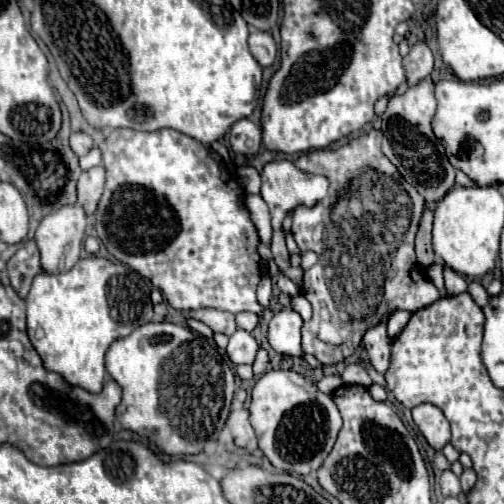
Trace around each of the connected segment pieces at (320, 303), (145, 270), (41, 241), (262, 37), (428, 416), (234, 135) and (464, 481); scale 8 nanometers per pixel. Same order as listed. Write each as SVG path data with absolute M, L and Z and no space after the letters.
M371 130L351 140L339 150L305 152L295 160L295 166L307 174L319 174L329 180L327 198L311 208L299 206L293 214L291 232L299 250L313 250L319 258L317 264L305 270L303 276L303 296L313 306L313 318L303 324L301 348L305 354L313 354L323 364L339 364L339 360L347 360L359 348L363 334L369 328L389 320L391 312L399 308L423 308L437 300L439 292L421 272L413 250L413 240L425 210L425 200L415 188L411 188L411 184L403 180L397 168L381 152L379 130Z
M113 130L101 144L101 152L103 152L103 162L105 162L105 170L107 170L107 186L103 192L103 198L99 202L99 208L95 212L95 230L97 236L101 238L103 246L123 264L131 266L135 272L139 272L143 278L151 280L151 284L155 288L159 288L163 292L163 296L167 298L167 302L177 308L177 310L199 310L199 308L217 308L217 310L225 310L231 314L239 314L239 312L255 312L260 318L263 316L263 308L255 298L255 288L263 276L263 260L257 254L257 246L259 246L259 236L255 226L249 220L249 212L245 208L243 200L243 188L239 188L237 178L225 170L219 168L219 164L209 156L207 146L203 146L201 142L193 140L191 136L185 136L177 130L155 130L155 132L139 132L139 130Z
M79 206L59 208L59 212L45 216L35 234L35 242L37 242L39 254L41 254L41 272L61 274L61 272L67 272L69 268L73 268L81 258L85 228L87 228L87 216L85 216L83 208L79 208Z
M251 32L249 36L249 48L253 58L263 66L269 68L273 66L275 58L277 58L277 44L273 40L273 36L269 32Z
M433 404L415 406L413 408L413 420L415 420L417 428L421 430L421 434L425 436L425 440L435 450L441 450L449 442L449 438L451 438L449 422L437 406L433 406Z
M243 118L233 124L229 142L231 142L231 150L235 154L253 156L261 148L261 128L257 124L253 124L251 120Z
M469 468L469 470L463 470L463 474L459 476L459 480L461 480L461 490L463 490L463 494L469 494L471 488L475 486L475 482L477 482L477 474L475 474L473 468Z

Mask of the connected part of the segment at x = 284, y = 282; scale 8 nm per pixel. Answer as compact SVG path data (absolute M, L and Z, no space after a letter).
M279 274L279 278L277 278L277 286L279 286L279 290L281 290L283 294L287 294L287 296L297 296L297 294L299 294L299 288L297 288L289 278L285 278L283 274Z

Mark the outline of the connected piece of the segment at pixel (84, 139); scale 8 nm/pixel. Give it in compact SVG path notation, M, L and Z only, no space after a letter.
M73 132L73 134L71 134L71 150L73 150L77 156L87 154L91 148L93 148L93 140L91 140L87 134L83 134L83 132Z

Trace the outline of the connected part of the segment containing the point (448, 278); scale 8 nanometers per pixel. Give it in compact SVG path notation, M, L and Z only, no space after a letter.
M443 264L443 276L445 276L445 288L449 290L449 294L455 296L455 294L459 294L467 288L465 278L461 274L457 274L455 270L451 270L449 266L445 266L445 264Z

